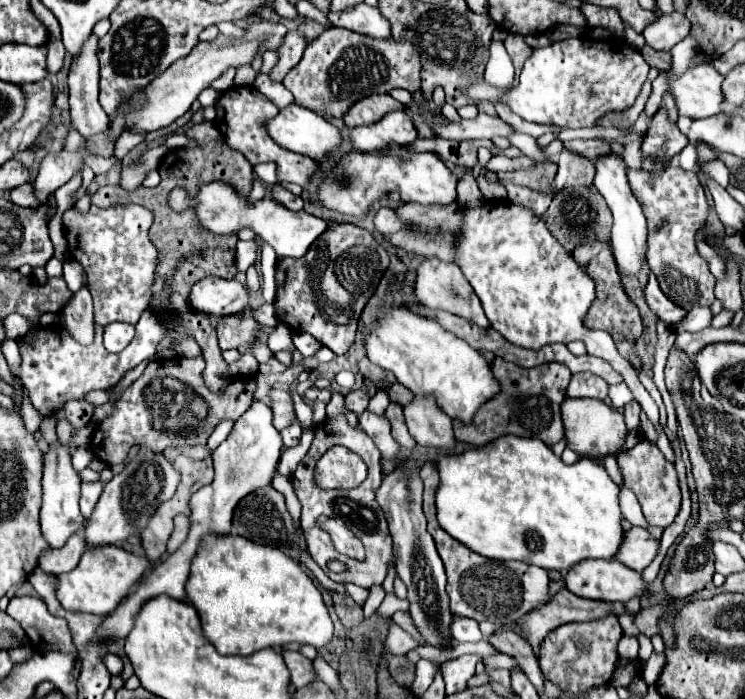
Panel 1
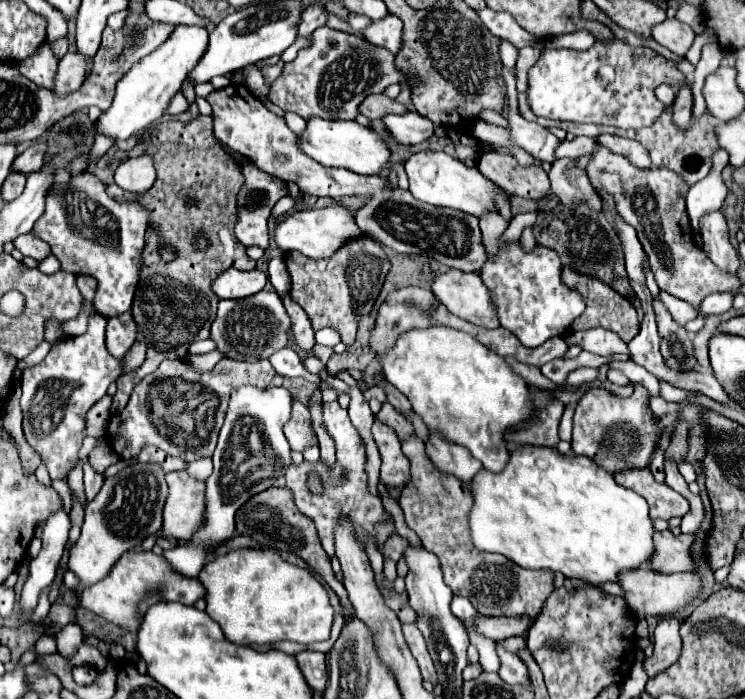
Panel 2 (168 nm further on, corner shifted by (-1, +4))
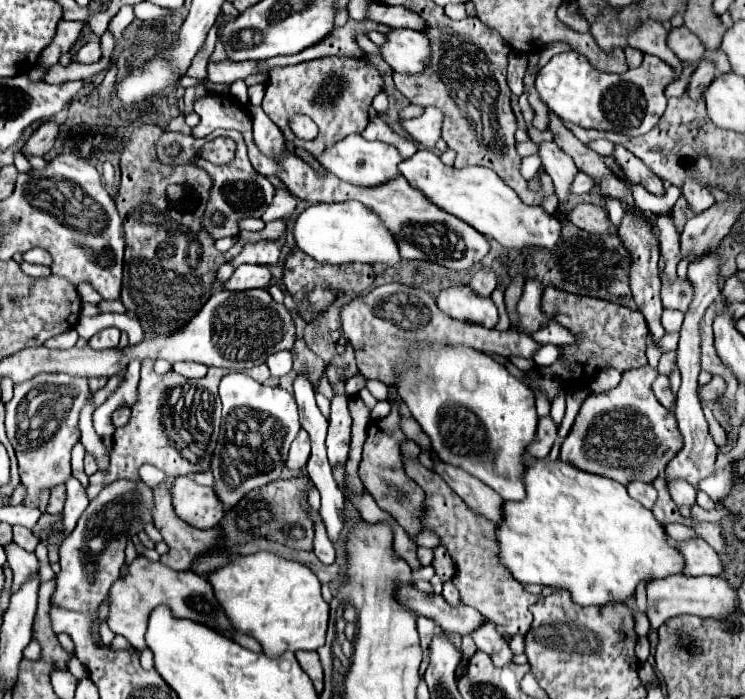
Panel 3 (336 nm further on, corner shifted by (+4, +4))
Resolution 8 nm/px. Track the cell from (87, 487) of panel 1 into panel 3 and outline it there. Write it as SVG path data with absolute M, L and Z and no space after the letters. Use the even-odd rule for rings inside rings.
M77 442L71 450L71 468L73 468L73 476L83 484L83 488L89 484L87 474L83 472L83 456L85 456L85 448L81 442Z

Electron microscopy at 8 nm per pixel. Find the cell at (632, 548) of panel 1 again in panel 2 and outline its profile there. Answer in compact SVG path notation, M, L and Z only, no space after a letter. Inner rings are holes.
M670 530L654 532L654 554L648 560L648 566L656 572L690 572L692 558L690 558L690 544L692 534L674 536Z

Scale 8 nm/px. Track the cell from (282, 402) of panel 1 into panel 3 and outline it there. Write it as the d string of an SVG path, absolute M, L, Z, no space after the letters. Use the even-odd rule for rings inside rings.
M299 432L299 436L295 438L295 442L291 444L291 450L289 450L289 458L287 458L287 468L289 470L293 470L293 472L299 472L299 470L303 470L305 468L305 464L307 464L307 460L309 460L309 450L311 450L311 446L309 446L309 436L307 436L307 432Z

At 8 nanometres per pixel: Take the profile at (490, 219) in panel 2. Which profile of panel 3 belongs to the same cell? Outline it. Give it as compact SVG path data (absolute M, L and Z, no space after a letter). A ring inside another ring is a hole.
M484 268L473 275L469 286L476 294L490 297L497 286L497 277L491 269Z

